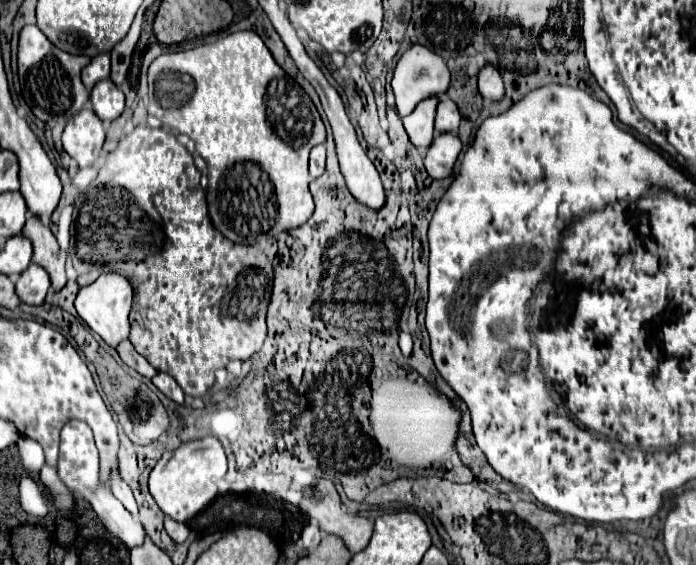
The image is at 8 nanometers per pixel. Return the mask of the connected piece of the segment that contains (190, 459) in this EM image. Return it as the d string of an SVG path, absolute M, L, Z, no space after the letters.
M217 436L183 442L179 448L163 454L149 476L149 492L155 502L177 522L193 518L217 496L217 484L227 474L227 456Z

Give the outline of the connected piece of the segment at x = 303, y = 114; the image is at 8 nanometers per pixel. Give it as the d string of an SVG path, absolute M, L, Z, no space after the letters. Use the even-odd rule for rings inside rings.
M241 30L241 32L233 32L225 38L219 38L217 42L211 44L203 44L203 46L195 46L189 50L181 50L181 52L169 52L159 56L157 60L153 60L153 64L149 66L149 96L153 96L153 104L149 104L149 114L159 118L167 128L175 128L181 134L187 134L193 142L195 142L195 150L201 154L201 158L205 158L207 166L209 166L209 188L207 188L207 204L209 204L209 218L213 222L213 226L231 242L235 244L243 244L243 246L251 246L257 244L257 240L261 236L277 236L281 232L287 232L291 228L297 228L301 224L305 224L311 214L313 214L313 198L309 192L309 152L315 144L325 142L325 126L319 118L319 112L315 110L311 98L305 94L305 90L295 82L295 78L291 78L289 74L285 74L279 64L273 60L269 48L263 44L263 40L251 32L251 30ZM161 72L189 72L189 76L193 76L193 96L189 96L189 100L185 100L185 104L181 104L181 108L161 108L161 104L157 104L157 76L161 76Z

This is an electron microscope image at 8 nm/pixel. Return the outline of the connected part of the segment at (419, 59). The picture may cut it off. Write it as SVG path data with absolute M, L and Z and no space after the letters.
M423 44L411 46L397 62L395 72L393 72L393 94L397 100L397 110L401 116L407 116L413 112L415 104L429 96L439 96L445 94L449 88L449 68L441 56L437 56L433 50L429 50Z

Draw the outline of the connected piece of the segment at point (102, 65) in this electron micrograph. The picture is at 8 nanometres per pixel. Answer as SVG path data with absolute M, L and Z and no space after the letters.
M109 52L95 56L81 72L81 78L83 78L83 84L87 90L91 90L99 80L103 80L107 76L109 76Z

